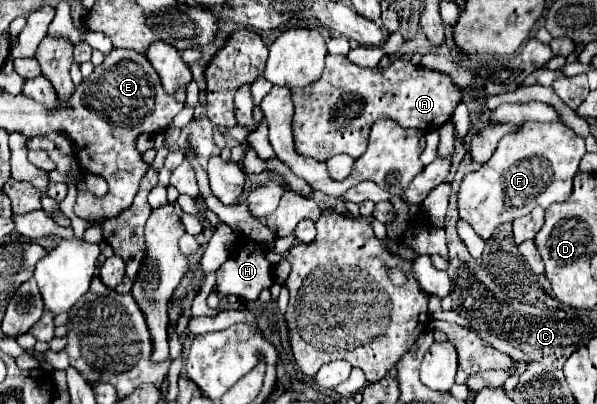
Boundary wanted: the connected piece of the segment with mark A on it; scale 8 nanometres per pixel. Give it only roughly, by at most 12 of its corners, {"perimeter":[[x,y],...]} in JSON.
{"perimeter":[[328,54],[292,90],[294,148],[360,158],[376,120],[432,132],[462,90],[396,58]]}

